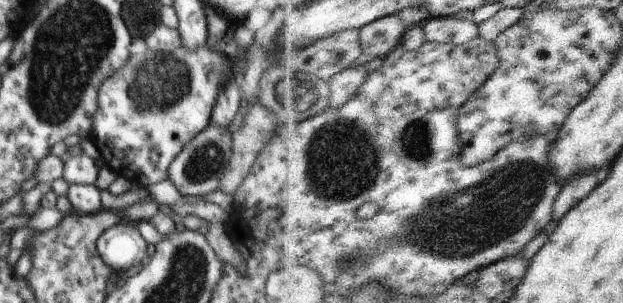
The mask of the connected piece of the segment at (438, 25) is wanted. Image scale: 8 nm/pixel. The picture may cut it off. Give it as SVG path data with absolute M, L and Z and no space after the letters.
M436 17L424 25L427 40L433 43L461 46L480 37L480 26L474 20Z

